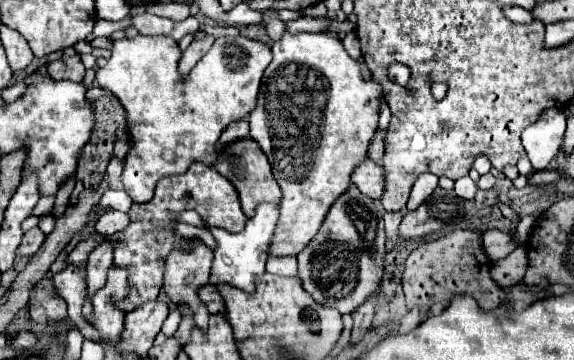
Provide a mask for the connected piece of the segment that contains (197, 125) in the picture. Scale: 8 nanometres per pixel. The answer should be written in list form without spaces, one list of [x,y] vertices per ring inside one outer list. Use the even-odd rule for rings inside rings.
[[[137,35],[133,39],[113,41],[111,57],[105,67],[97,69],[97,83],[121,101],[127,111],[127,129],[131,137],[131,151],[125,157],[123,171],[123,187],[125,193],[135,203],[145,203],[153,197],[155,185],[163,177],[183,175],[191,163],[201,161],[213,165],[217,161],[217,141],[221,133],[239,119],[245,119],[255,109],[255,99],[259,95],[259,85],[263,71],[271,63],[271,47],[261,41],[253,41],[237,35],[235,43],[231,37],[221,37],[215,41],[211,51],[193,67],[193,71],[183,79],[177,71],[177,63],[181,59],[181,49],[177,41],[171,37],[147,37]]]

